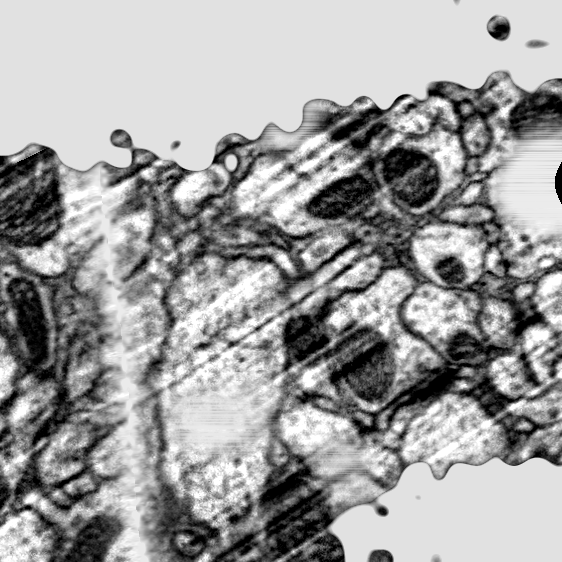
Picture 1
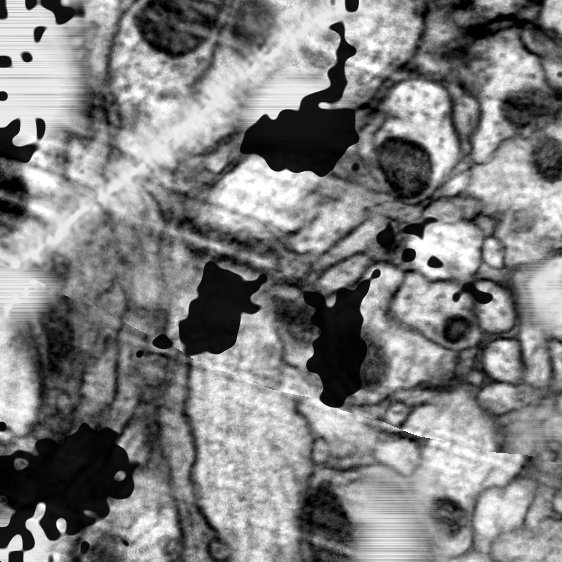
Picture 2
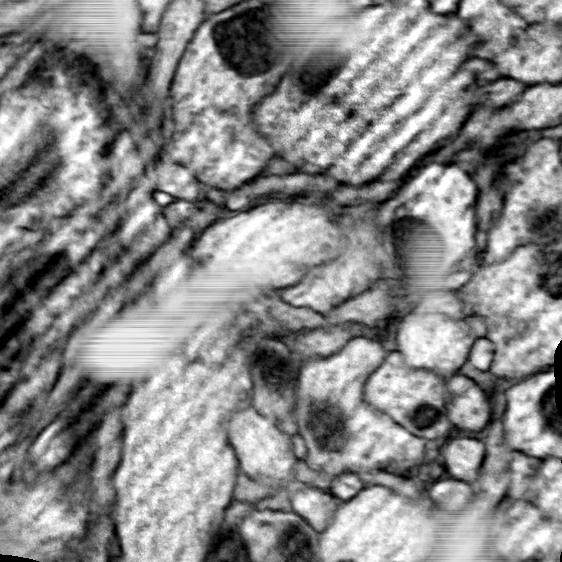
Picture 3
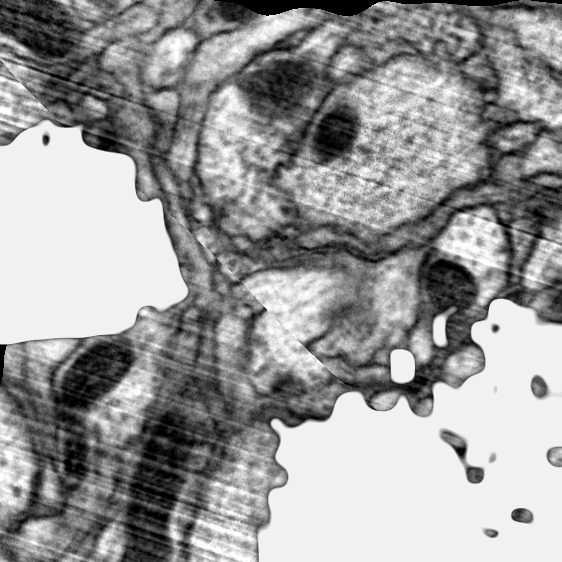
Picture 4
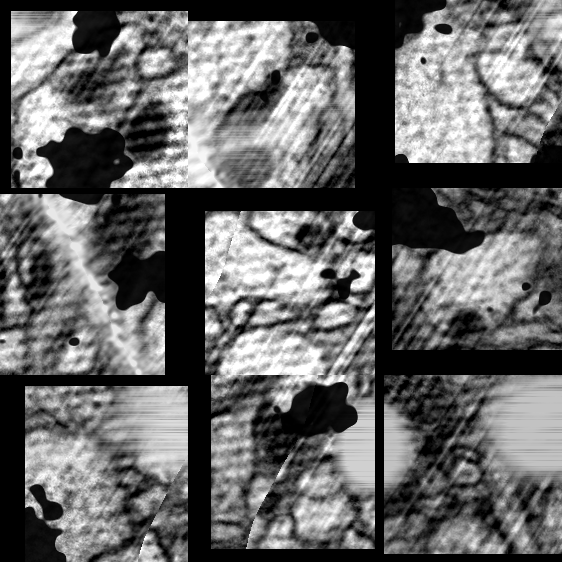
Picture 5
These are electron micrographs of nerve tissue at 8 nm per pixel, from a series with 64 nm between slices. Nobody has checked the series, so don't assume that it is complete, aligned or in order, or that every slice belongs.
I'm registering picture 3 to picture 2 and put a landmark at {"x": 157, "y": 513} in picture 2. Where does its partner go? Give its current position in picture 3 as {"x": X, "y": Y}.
{"x": 68, "y": 508}

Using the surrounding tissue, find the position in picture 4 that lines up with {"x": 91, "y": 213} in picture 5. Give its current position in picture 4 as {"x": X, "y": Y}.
{"x": 139, "y": 424}

